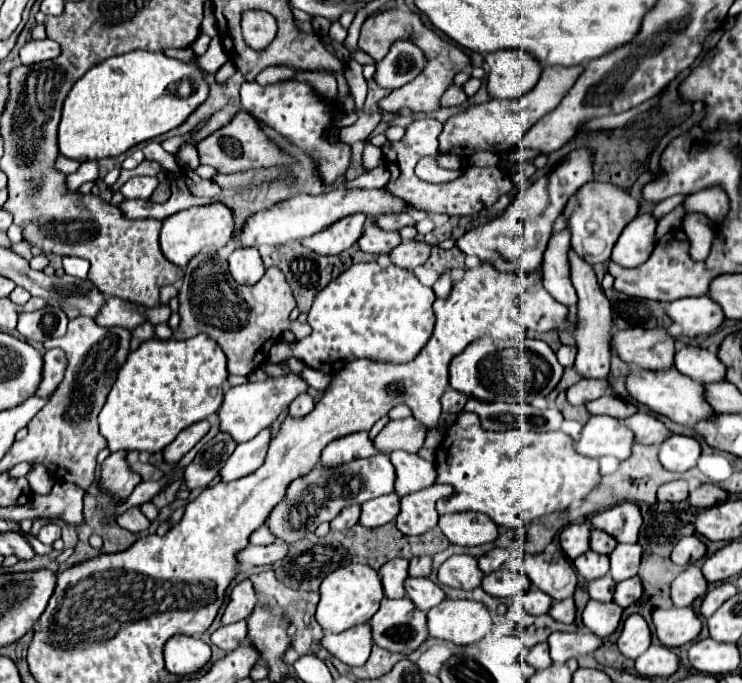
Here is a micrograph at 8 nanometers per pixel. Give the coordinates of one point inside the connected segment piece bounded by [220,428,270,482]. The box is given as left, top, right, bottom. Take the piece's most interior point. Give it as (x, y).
(250, 455)

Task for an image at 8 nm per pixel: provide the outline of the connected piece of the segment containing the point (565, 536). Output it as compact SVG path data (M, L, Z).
M574 522L564 528L560 536L560 544L570 560L576 560L580 554L590 550L590 532L592 526L588 522Z

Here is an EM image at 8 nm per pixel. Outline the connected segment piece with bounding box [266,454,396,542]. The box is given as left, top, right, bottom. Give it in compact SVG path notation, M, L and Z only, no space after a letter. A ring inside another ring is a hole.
M388 454L358 458L350 464L342 464L336 468L322 468L318 464L308 476L292 482L292 486L288 488L286 500L274 508L266 526L270 526L270 530L280 540L298 542L300 538L304 538L304 534L314 532L318 524L330 522L332 518L336 518L336 514L340 514L342 508L350 504L364 504L366 500L394 492L394 478L396 478L396 470Z

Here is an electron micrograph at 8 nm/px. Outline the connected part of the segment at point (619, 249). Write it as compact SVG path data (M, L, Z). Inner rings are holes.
M640 214L620 234L612 250L612 262L624 268L636 268L646 262L656 246L658 220L652 214Z

